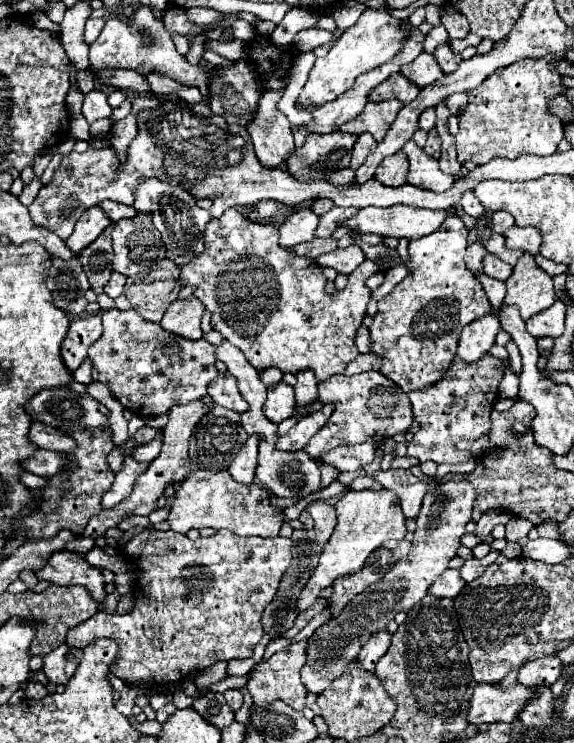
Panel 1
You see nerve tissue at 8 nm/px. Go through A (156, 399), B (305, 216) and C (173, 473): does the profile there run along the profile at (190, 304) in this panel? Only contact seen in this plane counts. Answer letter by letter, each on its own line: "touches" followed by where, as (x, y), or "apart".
A: touches (177, 334)
B: apart
C: apart

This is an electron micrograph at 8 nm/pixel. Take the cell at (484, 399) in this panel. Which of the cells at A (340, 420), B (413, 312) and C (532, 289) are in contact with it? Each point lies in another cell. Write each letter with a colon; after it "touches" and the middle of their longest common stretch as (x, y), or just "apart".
A: touches (411, 407)
B: touches (437, 382)
C: apart

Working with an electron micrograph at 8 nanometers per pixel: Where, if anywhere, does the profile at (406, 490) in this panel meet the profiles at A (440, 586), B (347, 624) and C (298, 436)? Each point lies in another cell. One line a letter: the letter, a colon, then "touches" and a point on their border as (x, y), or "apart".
A: apart
B: touches (421, 504)
C: apart

